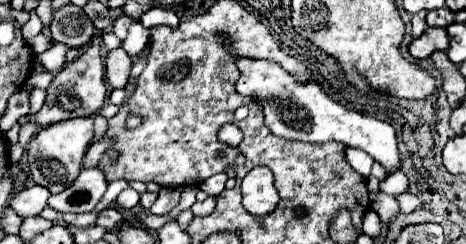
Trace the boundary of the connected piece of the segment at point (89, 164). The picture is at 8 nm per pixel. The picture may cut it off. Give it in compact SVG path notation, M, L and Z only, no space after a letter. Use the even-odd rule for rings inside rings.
M102 138L102 140L98 140L96 144L92 144L92 146L88 148L86 156L84 156L84 168L94 168L94 166L98 164L100 156L102 156L108 148L112 148L112 144L114 144L112 138Z

